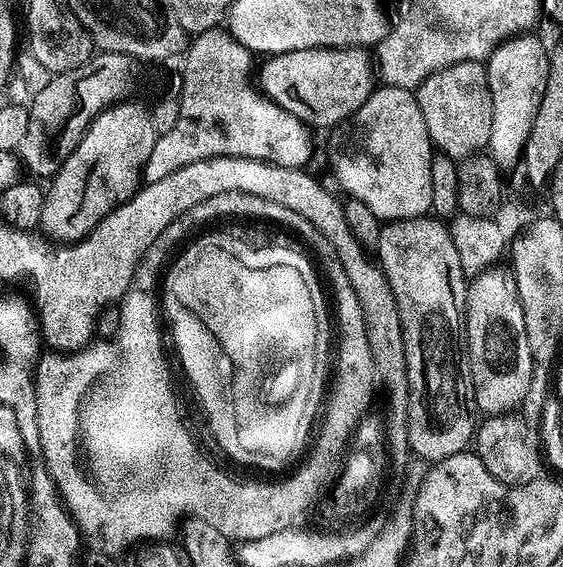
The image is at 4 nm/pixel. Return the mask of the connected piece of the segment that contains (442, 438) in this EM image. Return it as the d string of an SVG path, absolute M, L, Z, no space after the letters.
M430 215L384 223L379 230L377 254L379 269L387 279L399 315L397 336L403 339L401 368L407 371L410 451L426 462L466 452L472 447L477 420L471 417L469 392L455 365L455 340L451 337L455 288L451 285L451 271L458 269L459 259L448 225Z

